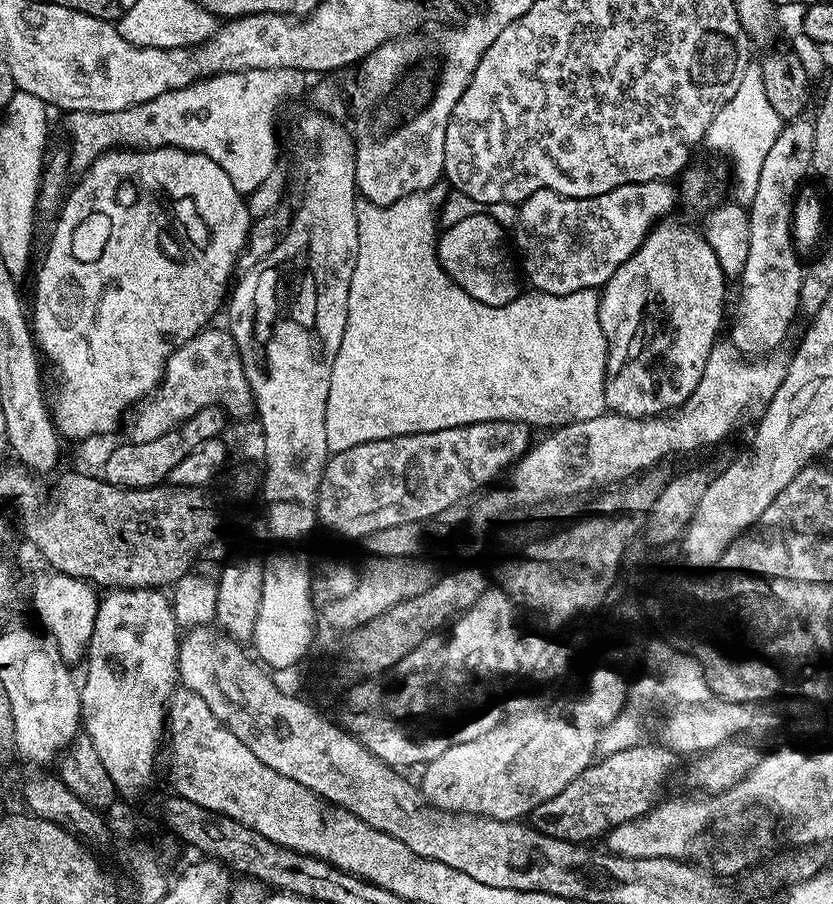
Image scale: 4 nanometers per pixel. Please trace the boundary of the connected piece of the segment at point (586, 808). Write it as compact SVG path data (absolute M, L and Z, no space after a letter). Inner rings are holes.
M641 742L634 745L633 748L618 750L618 754L600 756L589 768L582 770L582 774L578 774L578 778L574 778L574 782L570 782L570 786L566 786L566 790L562 790L562 794L554 794L554 798L550 798L550 802L542 802L542 806L538 806L532 811L531 827L559 840L587 845L592 842L588 840L596 840L599 836L600 839L607 837L612 829L651 812L665 795L664 787L667 786L668 779L671 778L672 771L676 768L678 756L677 753L671 752L659 743L656 743L657 745L648 743Z

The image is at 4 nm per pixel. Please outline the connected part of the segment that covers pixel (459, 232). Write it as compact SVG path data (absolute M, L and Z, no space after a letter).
M482 210L478 214L470 214L470 218L462 218L462 222L454 222L454 226L443 229L436 241L436 256L448 277L462 290L466 290L470 298L491 308L506 306L522 294L522 276L510 251L509 233L507 236L504 231L505 225L498 223L487 211Z

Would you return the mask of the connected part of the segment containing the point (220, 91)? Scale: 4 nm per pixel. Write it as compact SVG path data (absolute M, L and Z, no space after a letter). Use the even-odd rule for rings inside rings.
M246 70L227 72L211 79L199 80L189 88L179 88L162 94L150 102L117 112L67 113L70 143L70 164L73 169L87 170L104 153L116 149L147 150L149 148L180 148L184 152L197 152L210 162L218 162L226 170L226 178L242 194L256 190L266 178L276 172L276 115L287 100L296 100L304 92L309 77L298 70Z

